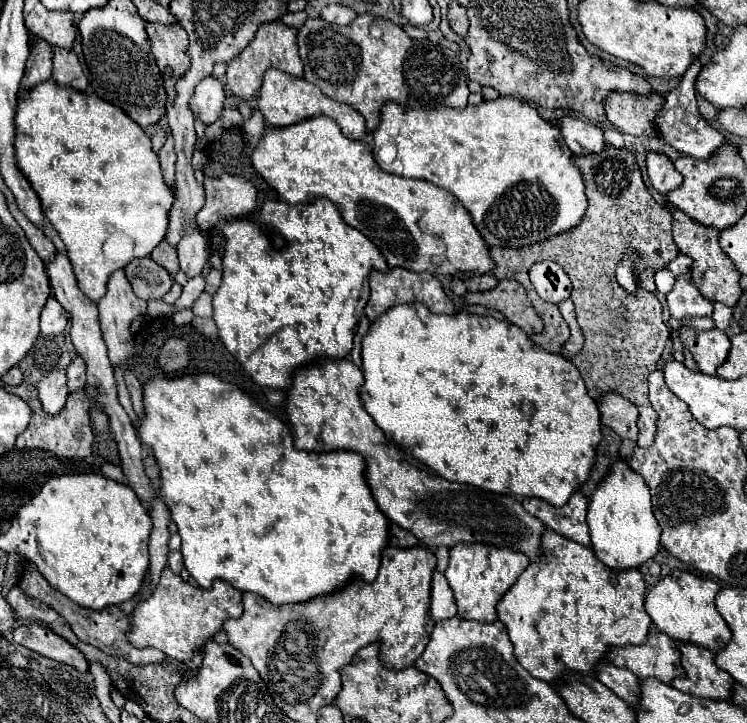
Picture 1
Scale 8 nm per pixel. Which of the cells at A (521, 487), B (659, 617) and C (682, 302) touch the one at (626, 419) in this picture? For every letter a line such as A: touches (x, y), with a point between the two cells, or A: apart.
A: touches (598, 413)
B: apart
C: apart

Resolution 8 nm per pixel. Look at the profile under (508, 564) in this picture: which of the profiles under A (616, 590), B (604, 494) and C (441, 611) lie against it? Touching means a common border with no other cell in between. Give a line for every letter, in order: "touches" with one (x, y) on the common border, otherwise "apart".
A: touches (509, 589)
B: apart
C: touches (452, 592)

